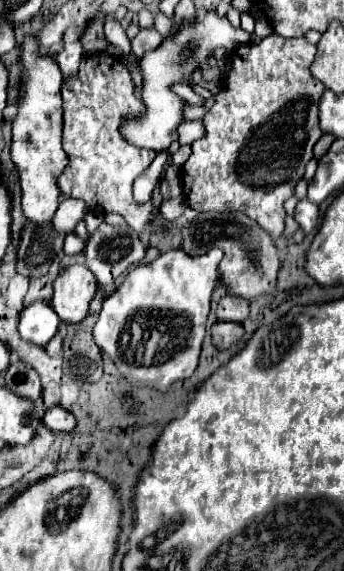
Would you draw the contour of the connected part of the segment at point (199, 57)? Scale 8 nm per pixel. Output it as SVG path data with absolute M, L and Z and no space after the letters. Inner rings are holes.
M205 16L203 22L189 20L177 26L177 30L163 38L161 46L155 50L147 50L139 58L139 72L143 76L143 88L141 98L145 112L139 116L125 118L121 124L123 136L133 142L135 146L145 146L153 150L167 150L169 144L177 138L177 126L183 120L187 102L179 94L173 92L173 86L179 82L191 82L193 70L203 68L207 60L213 56L213 52L221 46L227 46L227 42L235 42L235 46L245 44L251 40L251 34L247 34L241 28L235 28L227 16Z

